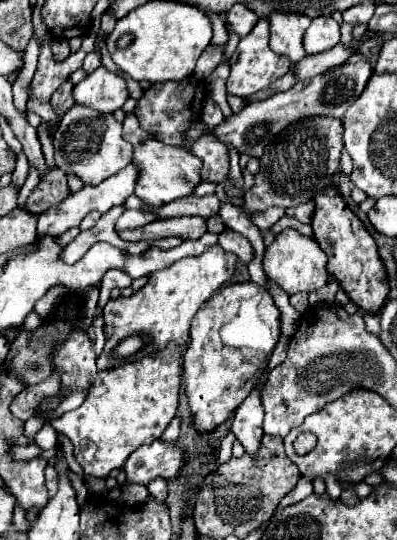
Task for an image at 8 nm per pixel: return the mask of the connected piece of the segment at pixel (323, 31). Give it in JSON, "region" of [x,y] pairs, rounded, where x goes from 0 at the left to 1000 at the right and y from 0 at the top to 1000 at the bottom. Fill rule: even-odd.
{"region":[[[834,30],[788,33],[763,70],[763,85],[773,100],[804,100],[849,81],[854,81],[854,44]]]}

